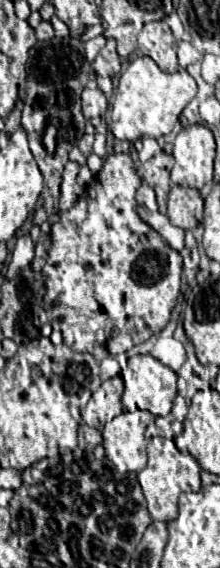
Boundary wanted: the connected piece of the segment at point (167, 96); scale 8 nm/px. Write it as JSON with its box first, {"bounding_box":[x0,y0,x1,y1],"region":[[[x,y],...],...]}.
{"bounding_box":[111,57,197,143],"region":[[[137,57],[119,79],[115,101],[111,107],[111,133],[121,141],[131,143],[143,137],[163,137],[171,133],[171,129],[179,121],[181,111],[195,95],[197,83],[187,71],[165,73],[151,57]]]}

